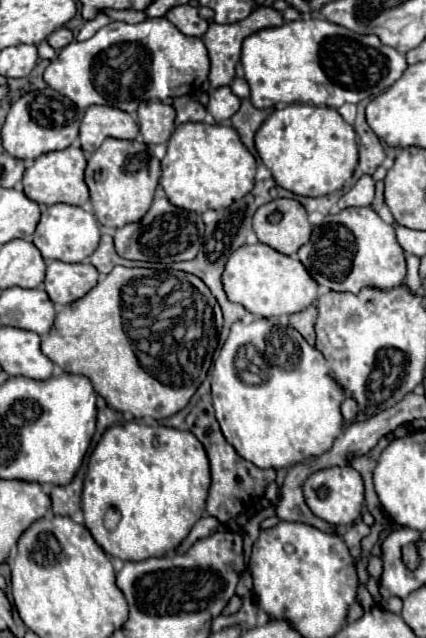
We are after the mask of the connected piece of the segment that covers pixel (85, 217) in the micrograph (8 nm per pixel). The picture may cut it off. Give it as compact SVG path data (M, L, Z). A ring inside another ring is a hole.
M54 204L42 212L38 228L34 232L34 246L46 260L62 260L62 262L84 262L96 250L100 242L98 220L92 212L86 212L80 206L72 204Z

